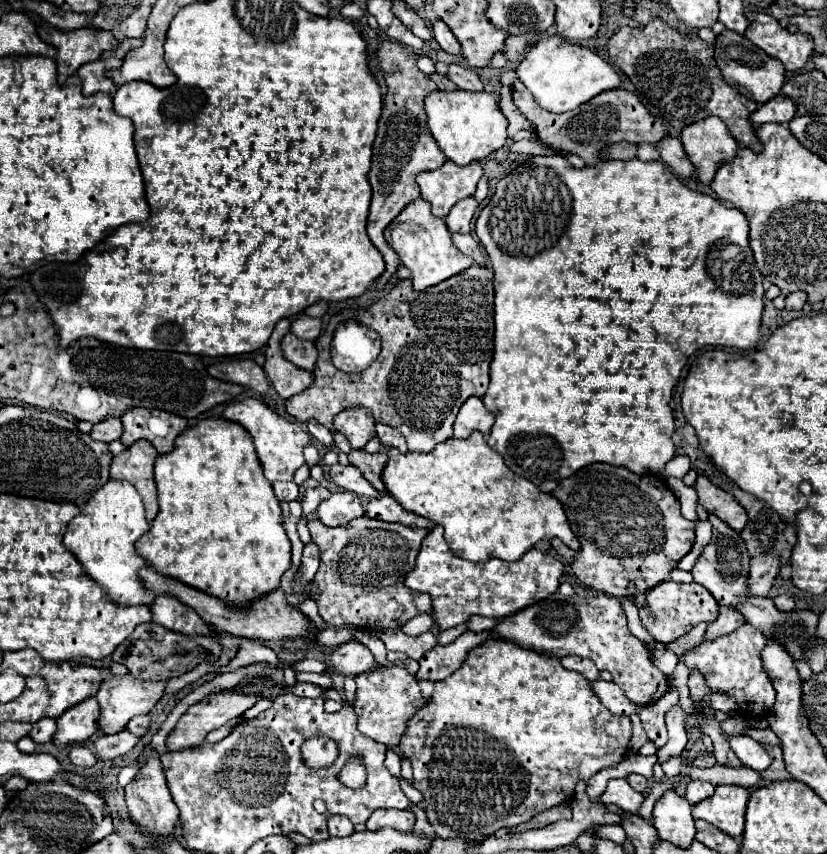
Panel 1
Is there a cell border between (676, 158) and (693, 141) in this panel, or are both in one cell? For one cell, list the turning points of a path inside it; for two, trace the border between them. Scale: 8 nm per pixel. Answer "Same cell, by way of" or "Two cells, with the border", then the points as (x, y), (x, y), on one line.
Two cells, with the border (679, 137), (680, 141), (682, 142), (684, 151), (686, 152), (688, 159), (690, 160), (690, 163), (692, 163), (692, 165), (694, 166), (693, 178)

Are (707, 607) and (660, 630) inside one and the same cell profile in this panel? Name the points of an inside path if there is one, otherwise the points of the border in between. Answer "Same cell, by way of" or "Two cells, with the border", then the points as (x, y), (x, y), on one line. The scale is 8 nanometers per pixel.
Same cell, by way of (672, 623)

